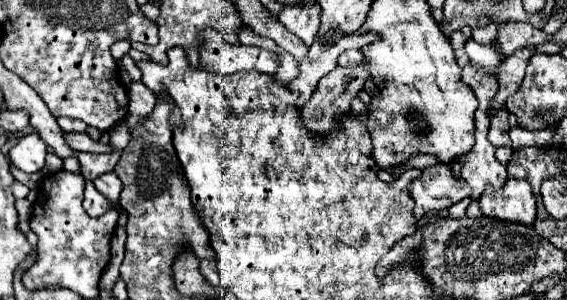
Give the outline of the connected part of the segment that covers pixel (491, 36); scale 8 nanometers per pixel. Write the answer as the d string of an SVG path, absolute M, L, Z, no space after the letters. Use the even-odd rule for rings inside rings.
M491 21L491 23L487 23L487 25L475 27L471 37L473 37L473 41L479 43L479 45L489 45L489 47L501 57L501 61L505 61L507 55L505 55L505 53L499 49L499 45L497 45L497 29L499 29L499 23Z

